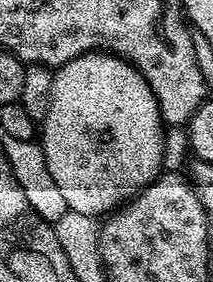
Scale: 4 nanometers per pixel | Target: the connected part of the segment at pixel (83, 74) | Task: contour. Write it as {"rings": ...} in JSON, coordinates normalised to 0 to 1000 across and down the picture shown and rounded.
{"rings":[[[423,188],[352,202],[263,241],[249,252],[249,298],[239,301],[239,372],[221,387],[221,415],[183,450],[183,504],[221,557],[221,599],[239,599],[239,628],[258,628],[258,656],[277,656],[329,748],[441,770],[493,770],[601,720],[610,706],[657,691],[676,663],[728,649],[737,624],[761,617],[756,578],[765,582],[775,564],[775,479],[756,450],[765,454],[765,426],[728,330],[690,301],[681,277],[582,209],[554,209],[549,199],[507,188]]]}

